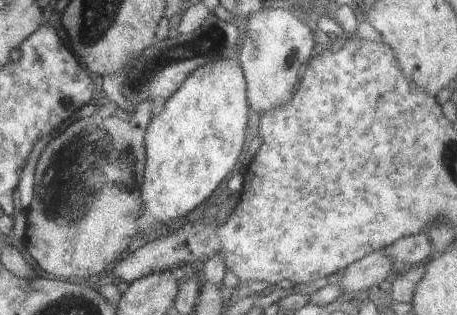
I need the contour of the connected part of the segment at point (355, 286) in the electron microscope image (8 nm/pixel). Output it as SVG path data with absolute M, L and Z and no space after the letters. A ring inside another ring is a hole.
M386 248L369 253L351 263L338 281L345 292L344 296L367 291L373 284L379 284L387 278L392 264L392 260L386 256Z

